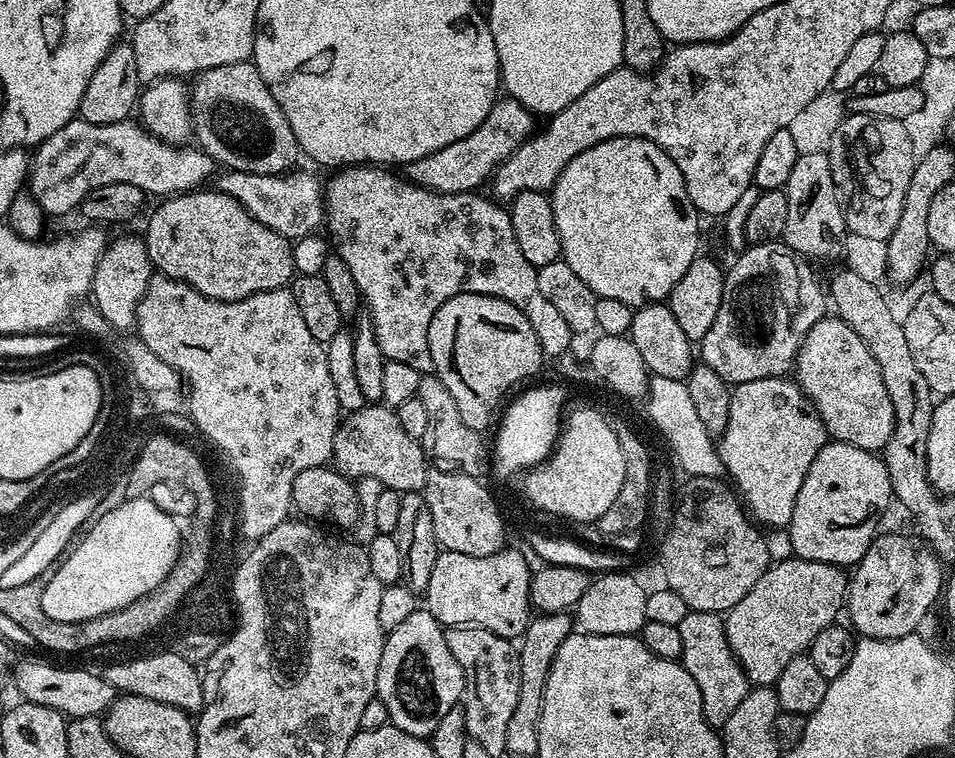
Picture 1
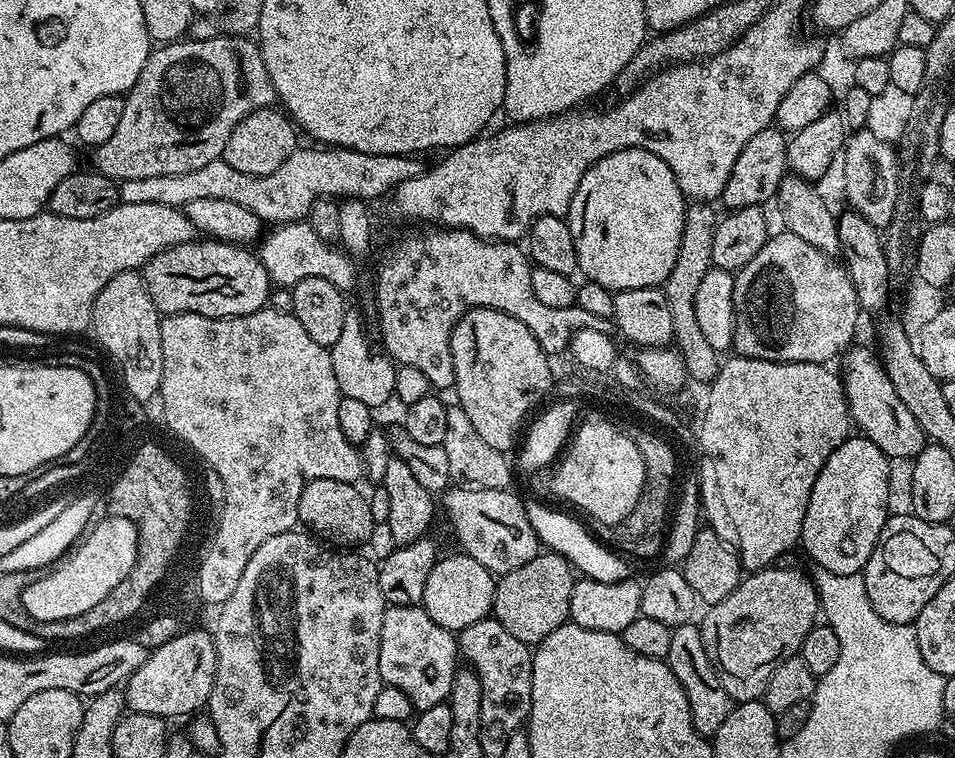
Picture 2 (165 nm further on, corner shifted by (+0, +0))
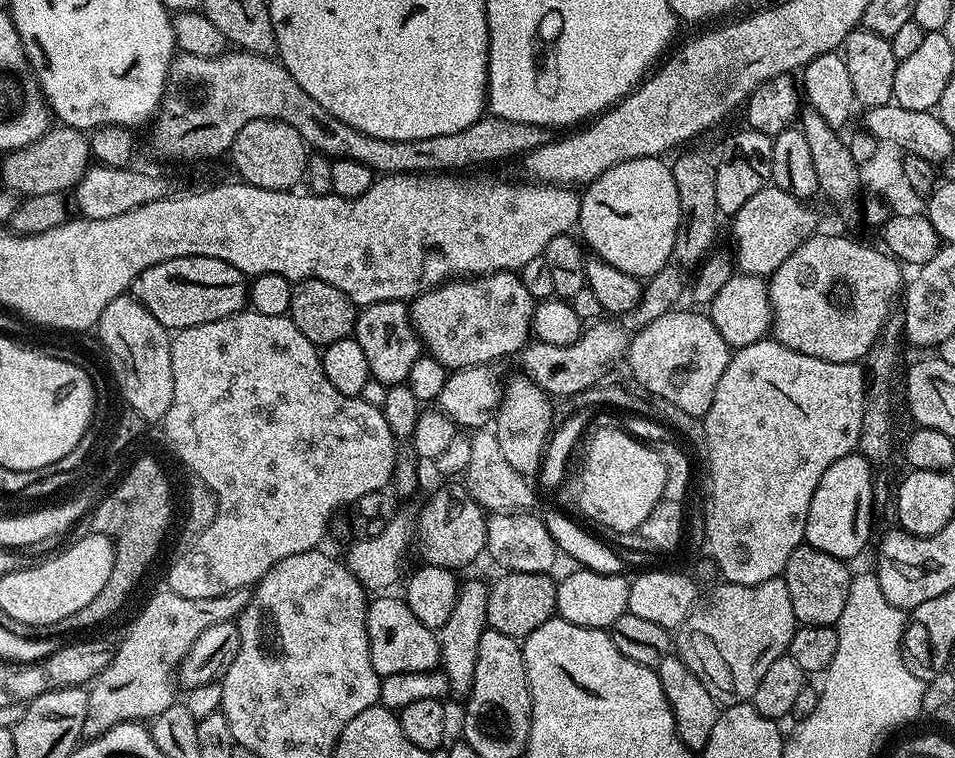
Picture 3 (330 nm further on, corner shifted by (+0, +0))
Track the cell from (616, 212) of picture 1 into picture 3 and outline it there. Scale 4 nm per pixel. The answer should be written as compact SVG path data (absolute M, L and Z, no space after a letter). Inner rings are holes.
M643 156L642 158L634 158L630 162L622 162L618 166L614 166L610 170L603 172L598 179L592 181L591 184L583 189L582 195L580 196L580 222L578 225L578 232L582 237L583 243L590 249L590 252L590 247L592 247L591 255L605 260L610 266L614 266L618 270L622 270L626 274L630 274L637 278L653 276L654 273L669 267L670 261L674 256L674 238L678 234L678 218L680 217L678 214L678 190L674 186L672 169L667 163L663 164L664 162L663 159L654 156Z

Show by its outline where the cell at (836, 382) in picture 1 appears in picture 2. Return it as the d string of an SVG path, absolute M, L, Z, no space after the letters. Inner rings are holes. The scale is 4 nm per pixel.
M849 347L843 353L844 393L848 399L848 414L853 425L856 424L861 433L878 446L893 461L911 461L924 448L926 437L922 426L918 426L918 418L910 414L909 408L898 398L898 390L894 390L894 382L886 374L881 357L868 348Z

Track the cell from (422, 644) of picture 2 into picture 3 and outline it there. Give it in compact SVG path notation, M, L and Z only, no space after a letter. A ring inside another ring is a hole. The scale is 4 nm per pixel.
M380 594L368 605L366 630L370 642L370 662L381 678L407 672L431 672L440 663L437 633L418 622L414 610L399 595Z

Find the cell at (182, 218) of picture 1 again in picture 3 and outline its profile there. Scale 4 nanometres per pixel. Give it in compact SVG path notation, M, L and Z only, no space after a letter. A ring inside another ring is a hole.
M179 256L142 270L142 274L138 274L136 281L132 283L131 291L136 300L142 302L142 306L146 306L146 310L150 310L150 314L154 314L158 322L162 322L164 328L179 330L190 326L202 326L206 322L218 322L236 312L245 311L249 303L249 285L249 277L230 266L230 262L205 256Z

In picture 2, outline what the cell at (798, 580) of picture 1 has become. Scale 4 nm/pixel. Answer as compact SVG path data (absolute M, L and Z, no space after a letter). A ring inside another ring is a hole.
M769 566L745 575L740 585L726 598L722 598L722 602L711 605L704 621L699 621L698 627L706 646L706 654L719 669L722 686L733 701L759 701L764 695L770 674L774 674L782 661L799 653L806 634L810 634L810 630L818 623L820 597L816 595L815 583L809 577L807 580L798 569L796 566Z

